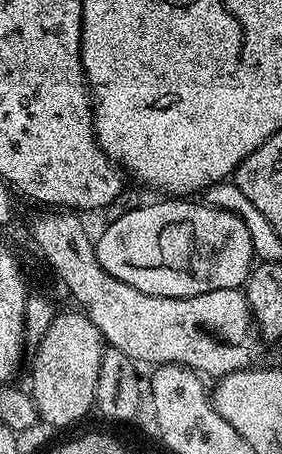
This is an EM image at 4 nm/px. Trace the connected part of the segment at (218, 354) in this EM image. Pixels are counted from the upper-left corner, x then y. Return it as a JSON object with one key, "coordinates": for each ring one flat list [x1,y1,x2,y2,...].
{"coordinates":[[41,211,33,221,33,241,39,252,45,256,53,273,69,288,69,293,78,301,80,312,87,314,91,323,99,327,104,344,118,348,136,363,146,361,149,367,159,365,185,365,198,375,210,373,213,379,220,379,231,372,248,369,261,353,262,338,259,336,249,301,241,289,220,289,207,291,194,297,164,297,147,295,127,287,119,279,107,275,97,258,94,238,89,238,85,225,73,211]]}

